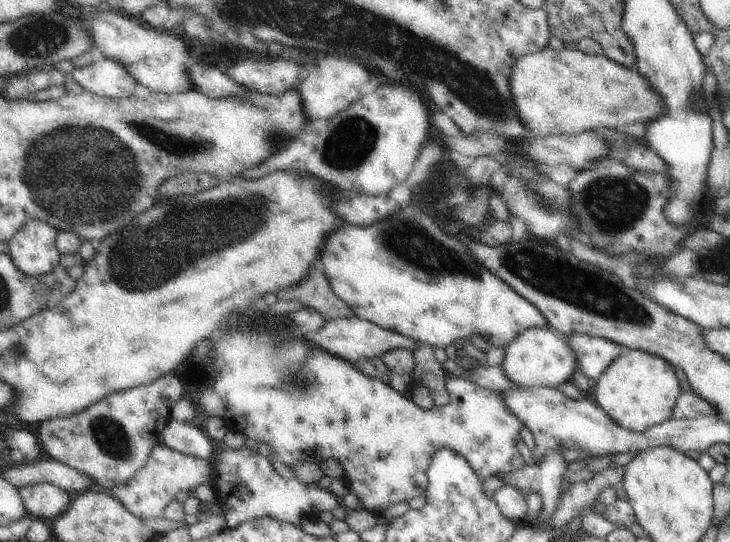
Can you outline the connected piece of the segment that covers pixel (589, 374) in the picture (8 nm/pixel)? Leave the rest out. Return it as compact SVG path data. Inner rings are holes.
M575 333L566 340L575 350L578 368L586 378L596 382L608 366L625 352L625 348L608 338Z

